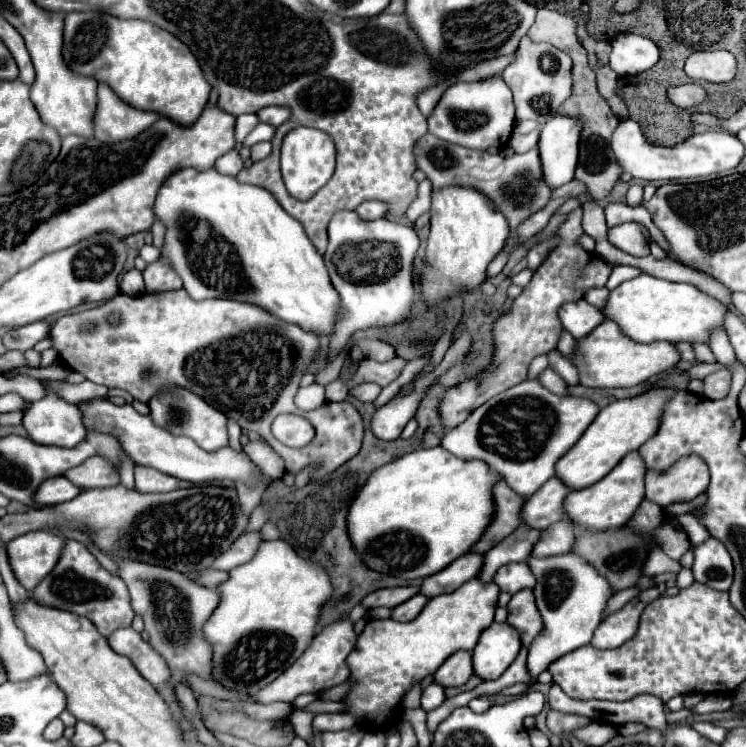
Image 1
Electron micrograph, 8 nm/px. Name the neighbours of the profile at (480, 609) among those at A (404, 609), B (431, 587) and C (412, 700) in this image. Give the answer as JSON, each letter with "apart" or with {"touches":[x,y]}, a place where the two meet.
{"A":{"touches":[410,619]},"B":{"touches":[454,589]},"C":{"touches":[405,694]}}

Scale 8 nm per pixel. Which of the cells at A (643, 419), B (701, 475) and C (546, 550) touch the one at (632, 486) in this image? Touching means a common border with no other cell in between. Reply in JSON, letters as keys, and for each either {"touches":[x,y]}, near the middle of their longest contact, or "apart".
{"A":{"touches":[607,474]},"B":{"touches":[644,482]},"C":{"touches":[571,521]}}

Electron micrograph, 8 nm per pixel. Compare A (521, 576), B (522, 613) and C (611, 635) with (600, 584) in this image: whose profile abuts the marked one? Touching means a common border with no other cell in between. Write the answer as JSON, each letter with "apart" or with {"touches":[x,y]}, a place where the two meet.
{"A":{"touches":[533,574]},"B":{"touches":[539,615]},"C":{"touches":[594,631]}}

